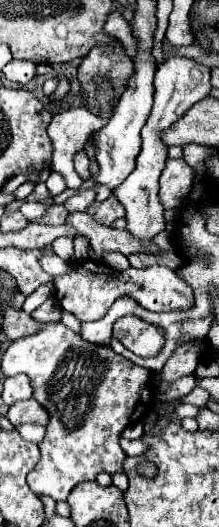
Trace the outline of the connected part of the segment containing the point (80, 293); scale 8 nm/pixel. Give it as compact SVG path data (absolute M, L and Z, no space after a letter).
M94 261L74 263L68 275L54 279L54 287L56 287L56 299L62 305L62 309L72 313L82 323L102 319L110 309L110 305L120 297L130 297L144 309L156 313L194 307L192 289L184 281L178 281L178 275L172 269L162 265L154 265L148 269L128 267L126 271L112 271L104 263L94 263Z

